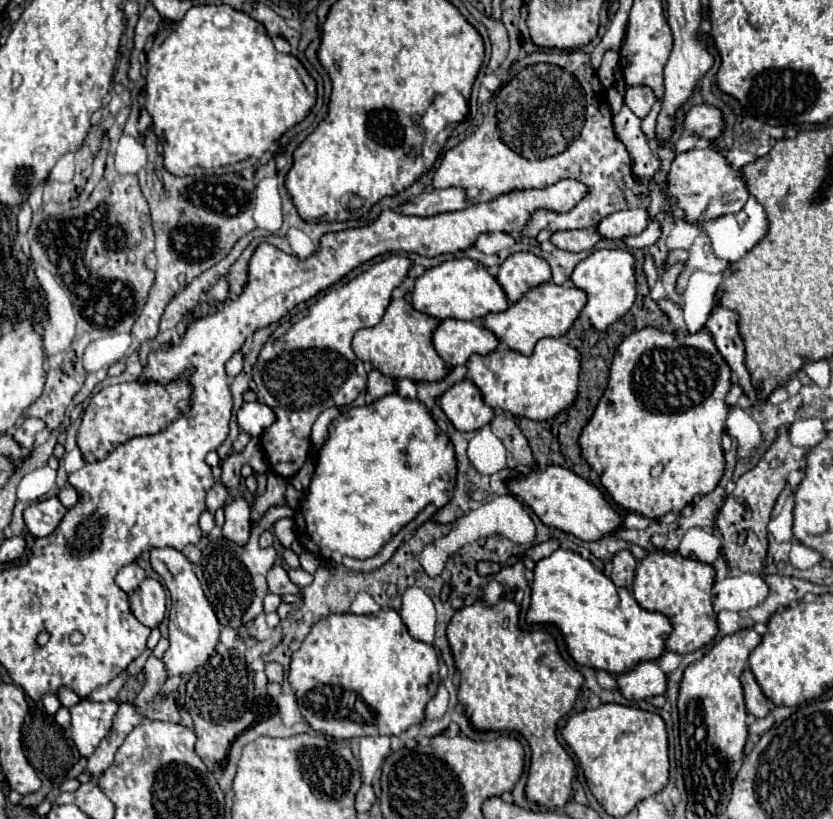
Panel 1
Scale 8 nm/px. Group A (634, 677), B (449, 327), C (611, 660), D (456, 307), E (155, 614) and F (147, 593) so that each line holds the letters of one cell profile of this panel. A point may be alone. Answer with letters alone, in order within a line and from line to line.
A
B
C
D
E F

